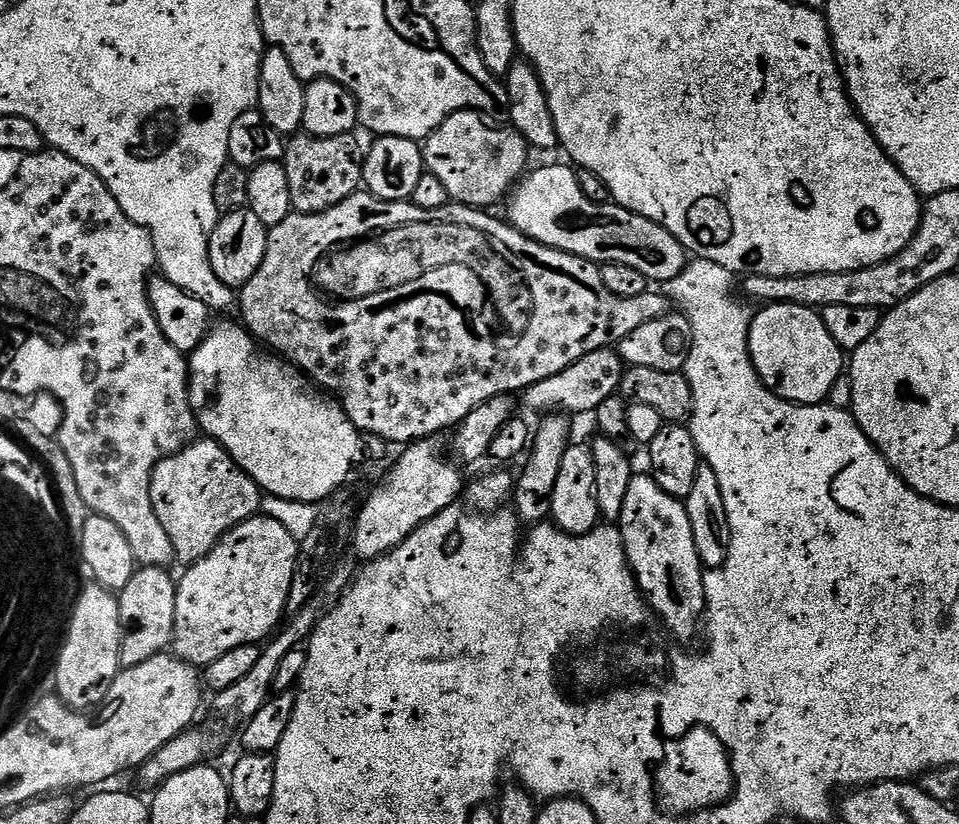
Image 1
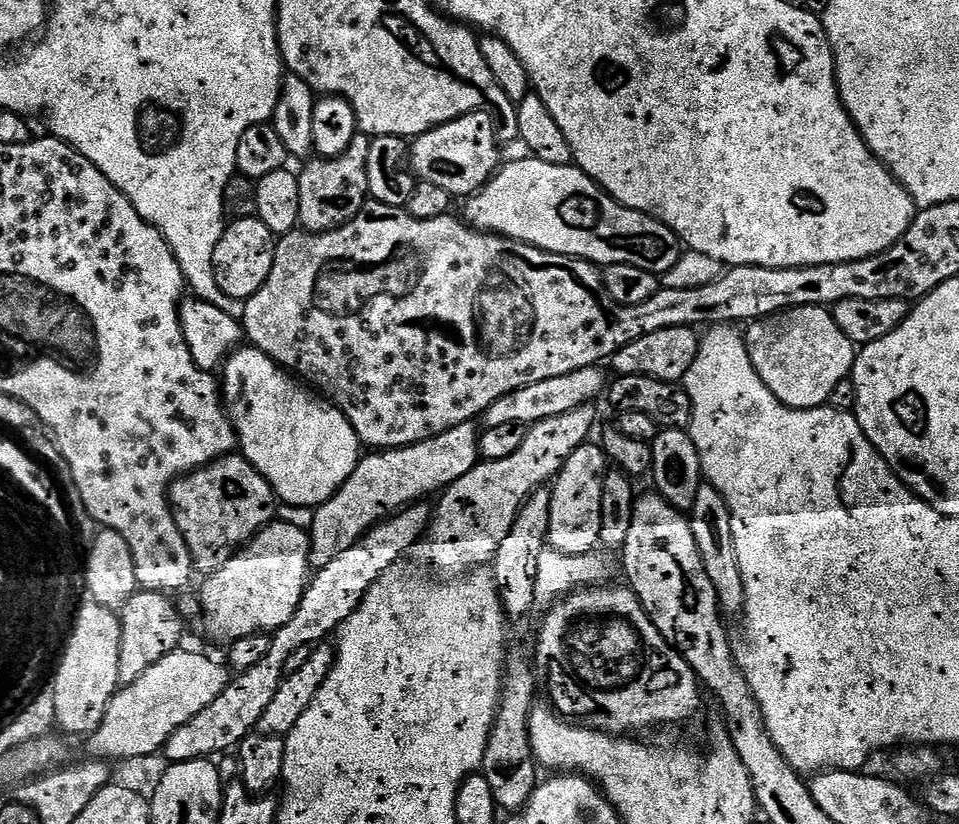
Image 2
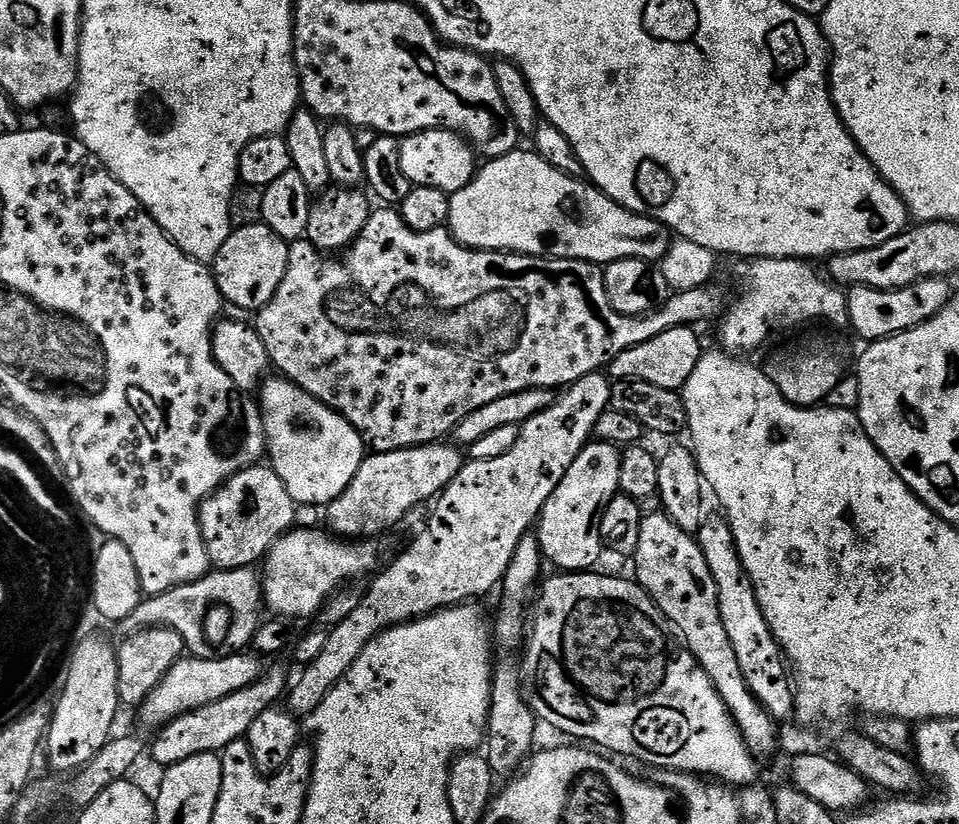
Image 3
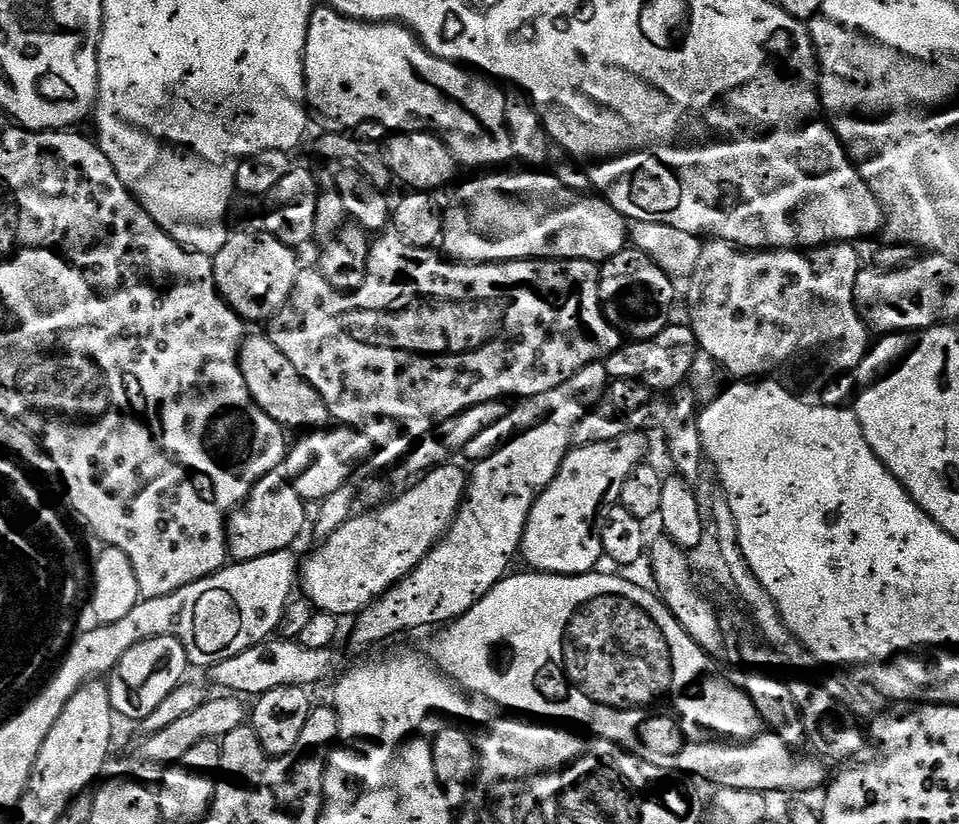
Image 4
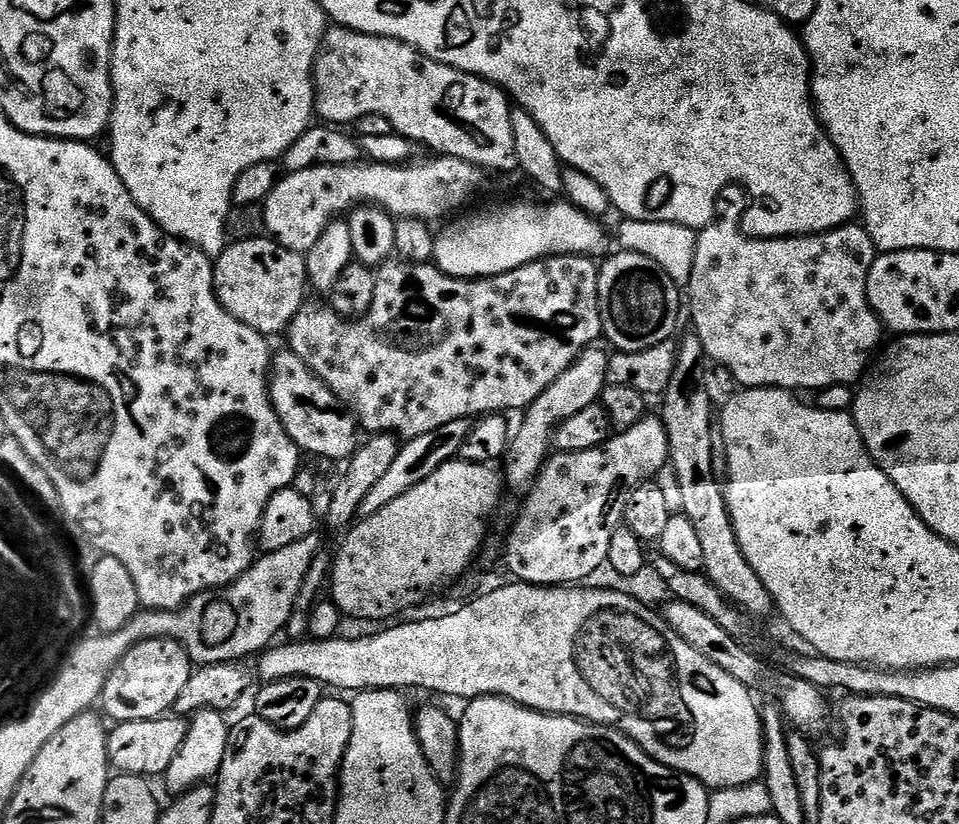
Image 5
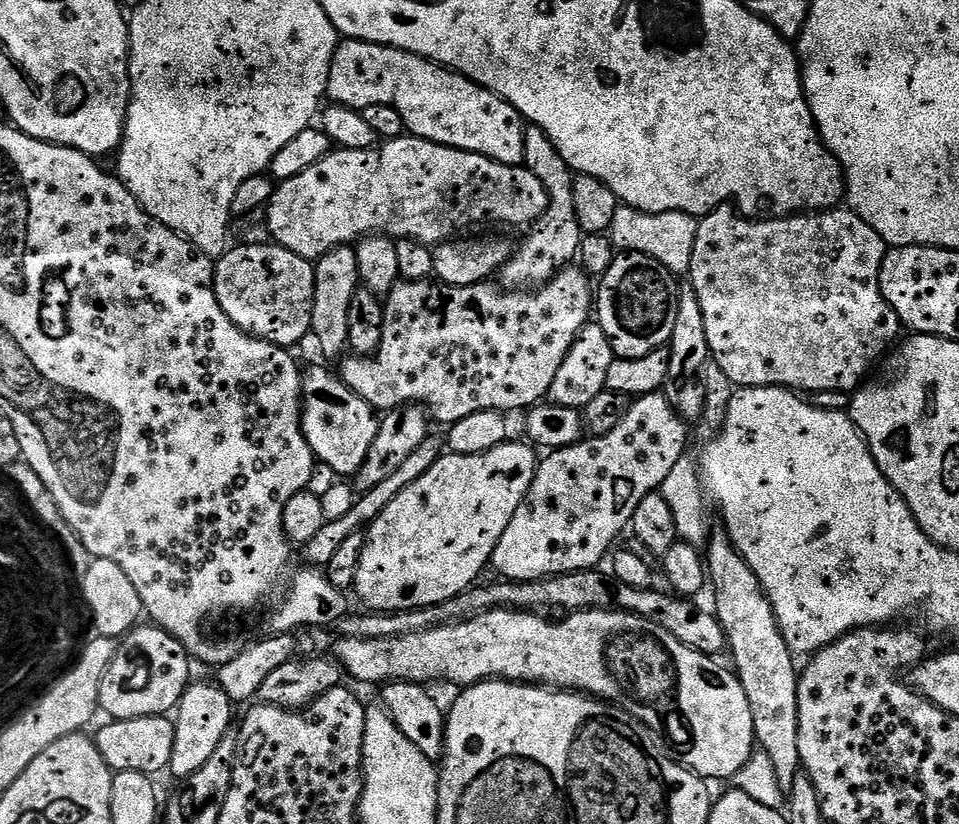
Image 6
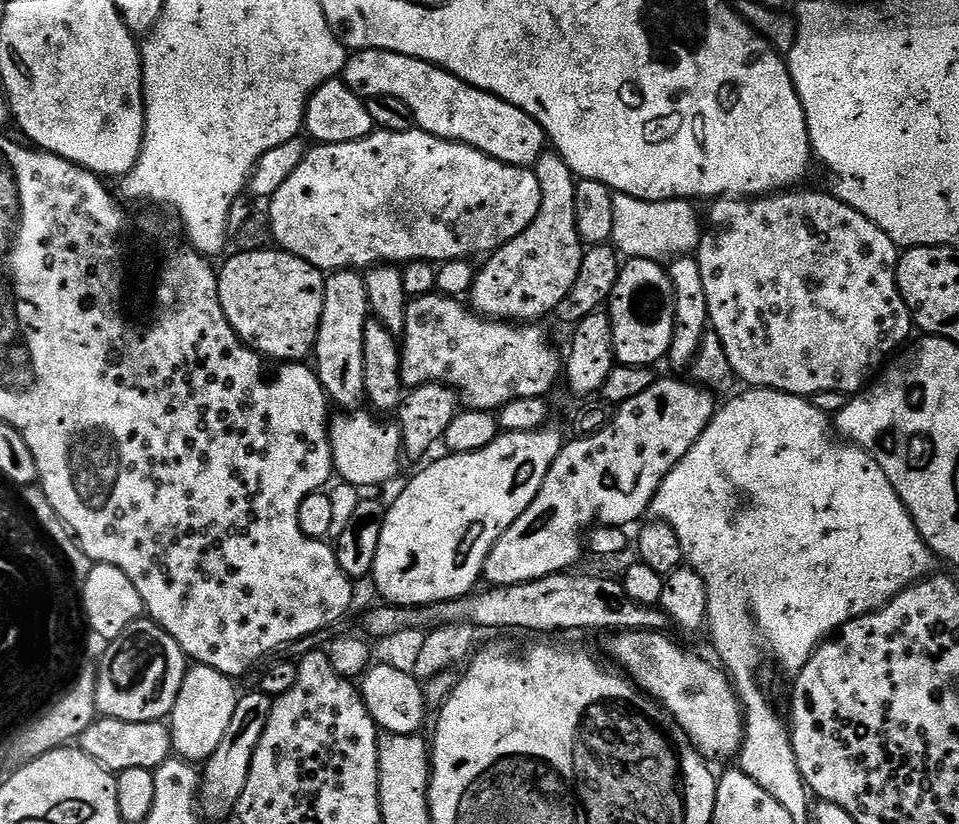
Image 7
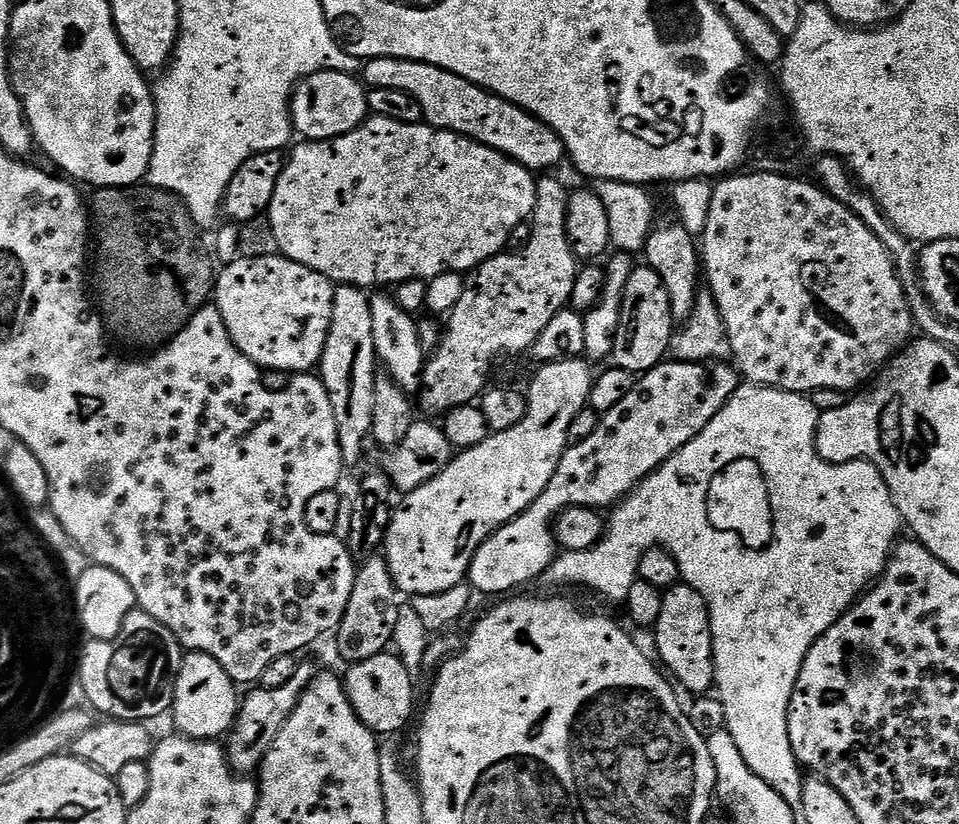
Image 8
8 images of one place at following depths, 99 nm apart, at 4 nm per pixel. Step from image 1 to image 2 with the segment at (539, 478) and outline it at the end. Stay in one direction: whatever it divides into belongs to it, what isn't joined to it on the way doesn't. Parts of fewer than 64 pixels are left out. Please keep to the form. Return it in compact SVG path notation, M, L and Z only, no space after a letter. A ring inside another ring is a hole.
M545 486L534 490L528 495L528 500L518 510L514 518L514 526L496 551L490 565L492 576L500 591L500 600L504 603L505 613L516 620L528 616L532 608L537 607L536 579L538 578L538 558L542 558L545 548L549 547L548 531L550 530L550 502L552 489Z

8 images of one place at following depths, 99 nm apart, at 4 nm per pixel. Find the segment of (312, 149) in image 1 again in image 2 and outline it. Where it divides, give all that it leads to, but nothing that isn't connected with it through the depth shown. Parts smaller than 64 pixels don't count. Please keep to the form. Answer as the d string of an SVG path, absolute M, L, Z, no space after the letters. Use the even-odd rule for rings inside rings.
M357 134L350 146L342 154L312 158L307 161L298 175L298 214L299 227L306 232L329 232L350 222L369 203L368 159L372 140Z

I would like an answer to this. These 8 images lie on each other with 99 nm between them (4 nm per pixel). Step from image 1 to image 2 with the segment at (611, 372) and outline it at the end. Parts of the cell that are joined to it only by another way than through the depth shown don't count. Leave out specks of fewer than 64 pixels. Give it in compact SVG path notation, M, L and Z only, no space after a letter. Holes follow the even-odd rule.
M603 367L583 368L570 374L562 374L562 378L546 378L546 382L534 382L530 386L522 386L494 402L484 412L482 424L484 428L502 426L509 422L518 422L525 426L537 424L539 420L554 418L558 414L570 414L570 410L578 410L578 406L592 404L603 397L606 392Z

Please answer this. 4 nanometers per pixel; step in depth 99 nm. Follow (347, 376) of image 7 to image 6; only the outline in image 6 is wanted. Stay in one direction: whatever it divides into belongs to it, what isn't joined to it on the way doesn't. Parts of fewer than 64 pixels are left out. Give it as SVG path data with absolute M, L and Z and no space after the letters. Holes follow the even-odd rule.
M341 246L330 250L315 261L316 281L314 282L314 302L312 303L312 330L320 348L328 356L340 358L348 348L348 331L350 330L350 302L361 287L358 274L358 258L355 247Z

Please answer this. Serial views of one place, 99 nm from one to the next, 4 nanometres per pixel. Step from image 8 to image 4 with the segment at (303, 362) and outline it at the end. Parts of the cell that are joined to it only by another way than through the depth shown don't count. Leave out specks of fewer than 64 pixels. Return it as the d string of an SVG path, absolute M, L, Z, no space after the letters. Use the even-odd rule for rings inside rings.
M232 232L226 246L212 257L214 282L220 296L231 306L240 319L271 321L290 298L302 271L302 265L296 261L297 253L288 245L274 238L269 232Z

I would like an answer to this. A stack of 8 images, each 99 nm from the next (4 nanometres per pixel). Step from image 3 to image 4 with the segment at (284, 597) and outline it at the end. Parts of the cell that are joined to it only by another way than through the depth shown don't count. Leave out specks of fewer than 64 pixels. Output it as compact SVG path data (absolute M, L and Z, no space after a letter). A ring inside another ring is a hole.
M453 462L443 468L435 468L404 490L409 492L402 493L393 504L385 503L375 510L368 510L365 516L356 514L346 521L328 541L316 548L317 552L305 564L303 561L299 565L298 588L304 591L301 592L303 599L308 600L317 613L352 618L369 608L380 596L385 596L400 580L407 578L426 558L426 554L430 554L434 545L439 544L450 531L460 512L460 505L466 499L469 473L463 472L458 465Z

